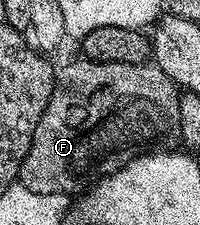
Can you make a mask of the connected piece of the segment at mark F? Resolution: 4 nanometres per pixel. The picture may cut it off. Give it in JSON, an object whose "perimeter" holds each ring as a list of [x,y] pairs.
{"perimeter":[[[78,58],[72,64],[60,67],[55,74],[55,85],[53,94],[33,130],[33,138],[29,150],[19,167],[17,177],[18,183],[25,185],[29,190],[37,194],[72,194],[71,192],[82,193],[91,187],[97,180],[105,176],[111,176],[117,170],[121,170],[130,160],[136,160],[138,156],[146,156],[148,152],[156,150],[171,150],[183,139],[183,127],[181,126],[181,95],[180,89],[161,71],[154,63],[146,64],[126,64],[125,62],[97,62],[86,58]]]}

